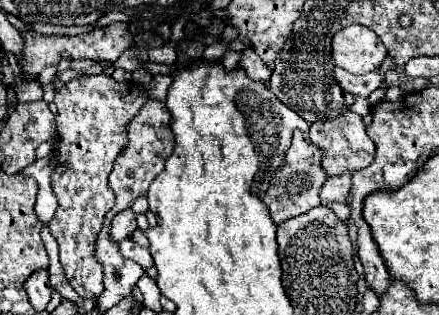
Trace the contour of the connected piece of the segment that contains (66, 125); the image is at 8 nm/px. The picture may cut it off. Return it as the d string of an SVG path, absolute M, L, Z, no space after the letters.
M107 75L77 77L77 79L61 85L55 95L55 105L59 111L55 117L57 133L59 133L59 141L55 143L55 155L59 157L59 165L55 167L55 173L51 175L51 187L57 195L59 207L57 207L55 217L49 223L49 231L59 243L59 259L61 259L65 277L83 299L97 299L103 289L103 267L93 257L93 245L95 245L95 237L103 225L105 213L115 205L115 195L107 185L107 175L113 169L115 157L121 153L121 149L127 143L125 125L133 119L133 115L139 113L141 105L147 99L149 99L149 95L143 85L117 83Z

